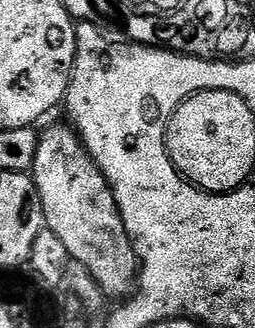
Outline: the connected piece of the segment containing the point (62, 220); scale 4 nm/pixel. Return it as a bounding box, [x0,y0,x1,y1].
[31,125,139,299]

